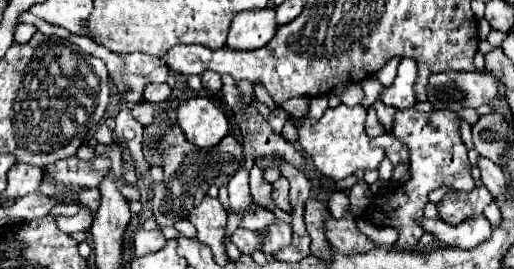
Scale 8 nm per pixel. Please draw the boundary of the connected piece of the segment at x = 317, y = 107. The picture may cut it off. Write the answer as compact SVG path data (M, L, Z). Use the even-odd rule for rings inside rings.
M328 96L312 97L309 101L310 111L308 117L319 119L328 108Z

